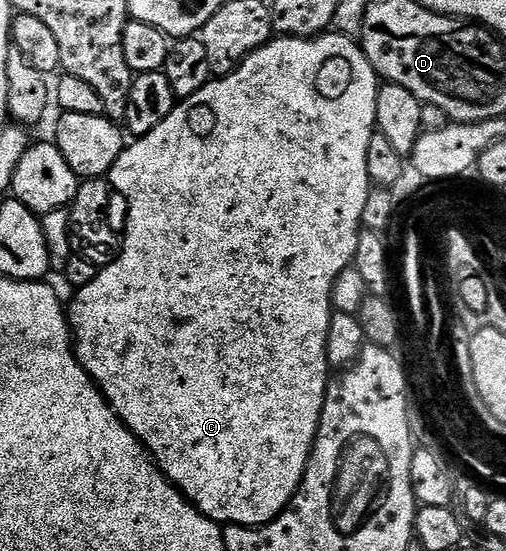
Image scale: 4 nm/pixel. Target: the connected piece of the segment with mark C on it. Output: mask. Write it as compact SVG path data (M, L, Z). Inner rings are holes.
M329 31L322 33L318 37L294 37L291 35L276 35L272 40L258 47L238 66L233 73L228 73L224 77L218 77L206 83L202 91L194 91L194 95L183 98L144 137L135 138L126 148L120 152L114 167L107 173L107 180L117 194L124 196L124 201L128 204L128 226L122 229L122 244L120 254L115 261L103 266L97 272L94 283L86 283L86 287L75 290L72 305L67 306L68 324L72 331L72 344L76 351L76 358L80 360L80 365L92 376L96 386L102 391L102 395L110 403L110 407L122 419L122 423L139 441L144 444L145 449L152 454L152 460L161 473L175 485L176 490L190 504L194 506L202 515L206 515L211 521L219 521L221 526L226 525L265 525L270 523L282 512L290 502L292 496L298 491L298 487L304 478L304 472L308 466L308 460L312 454L312 448L316 442L316 432L320 426L320 416L324 406L324 396L328 390L330 380L330 366L327 359L327 335L330 331L332 314L332 292L334 291L334 279L342 275L344 269L349 268L355 262L358 239L362 232L362 222L364 220L364 208L366 199L370 192L370 180L367 171L367 148L370 139L376 129L376 91L378 88L378 78L370 59L366 59L363 48L355 40L352 41L344 33Z

